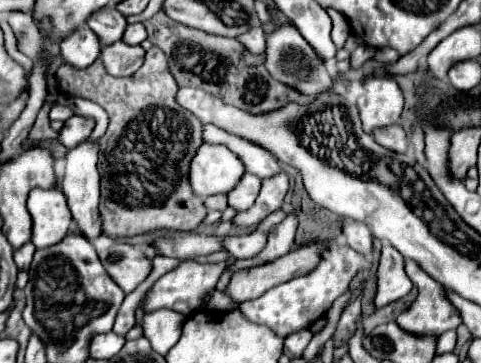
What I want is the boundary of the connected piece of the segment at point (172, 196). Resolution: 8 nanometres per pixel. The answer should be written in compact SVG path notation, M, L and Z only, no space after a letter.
M151 47L143 67L129 77L113 77L97 59L85 69L69 63L61 65L57 91L69 97L83 97L99 103L109 113L109 129L101 139L99 175L101 175L101 219L109 237L131 237L157 229L195 231L207 207L189 183L189 163L203 145L203 125L177 101L177 81L169 71L167 57L161 49Z

